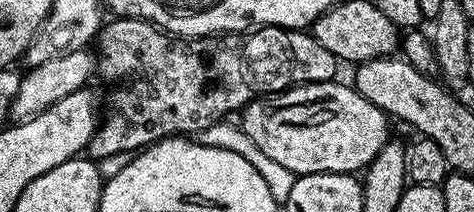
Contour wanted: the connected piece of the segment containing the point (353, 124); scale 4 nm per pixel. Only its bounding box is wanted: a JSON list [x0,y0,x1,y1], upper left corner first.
[239,80,390,175]

